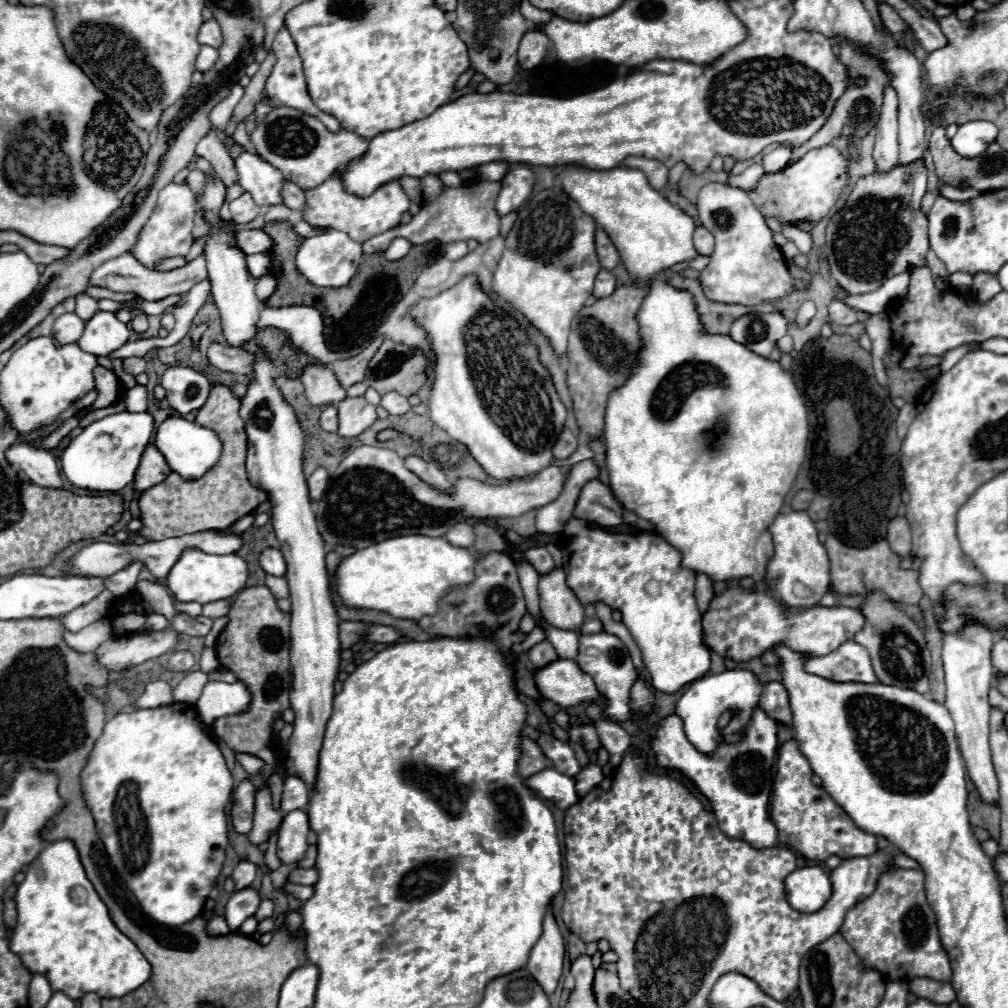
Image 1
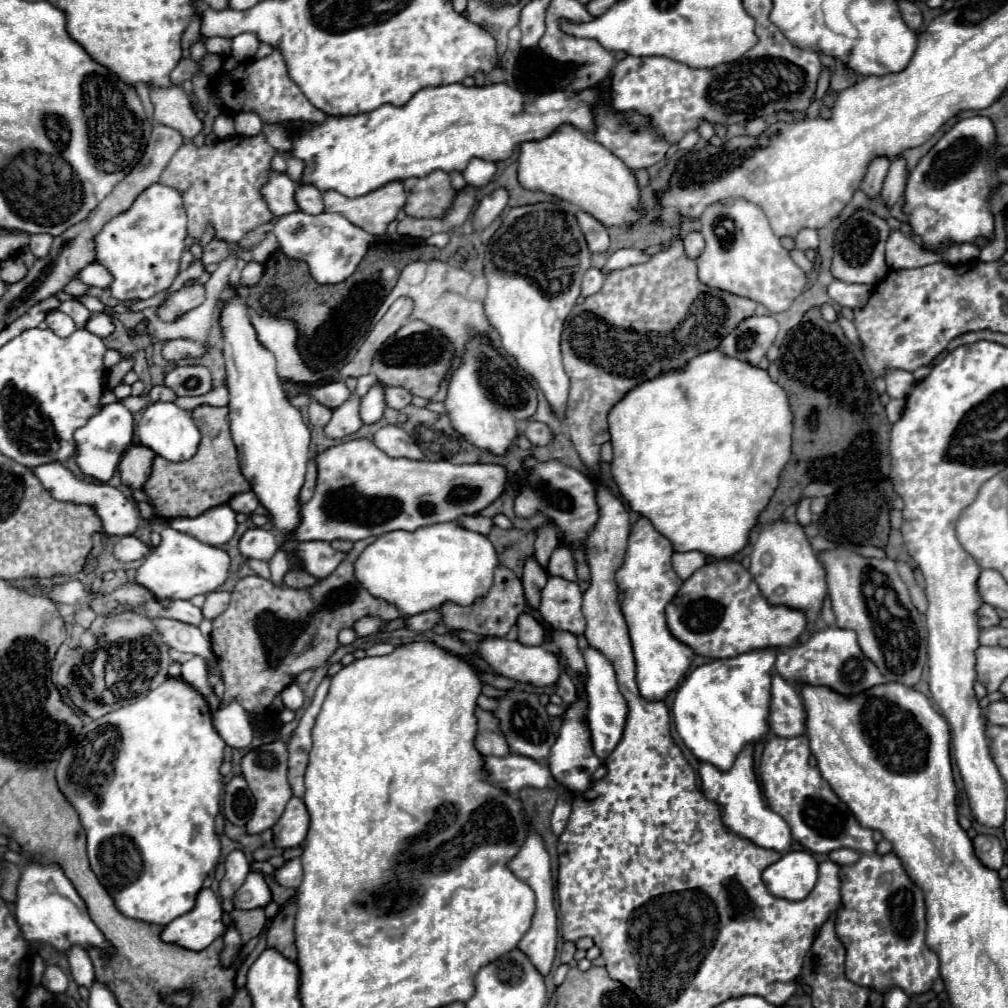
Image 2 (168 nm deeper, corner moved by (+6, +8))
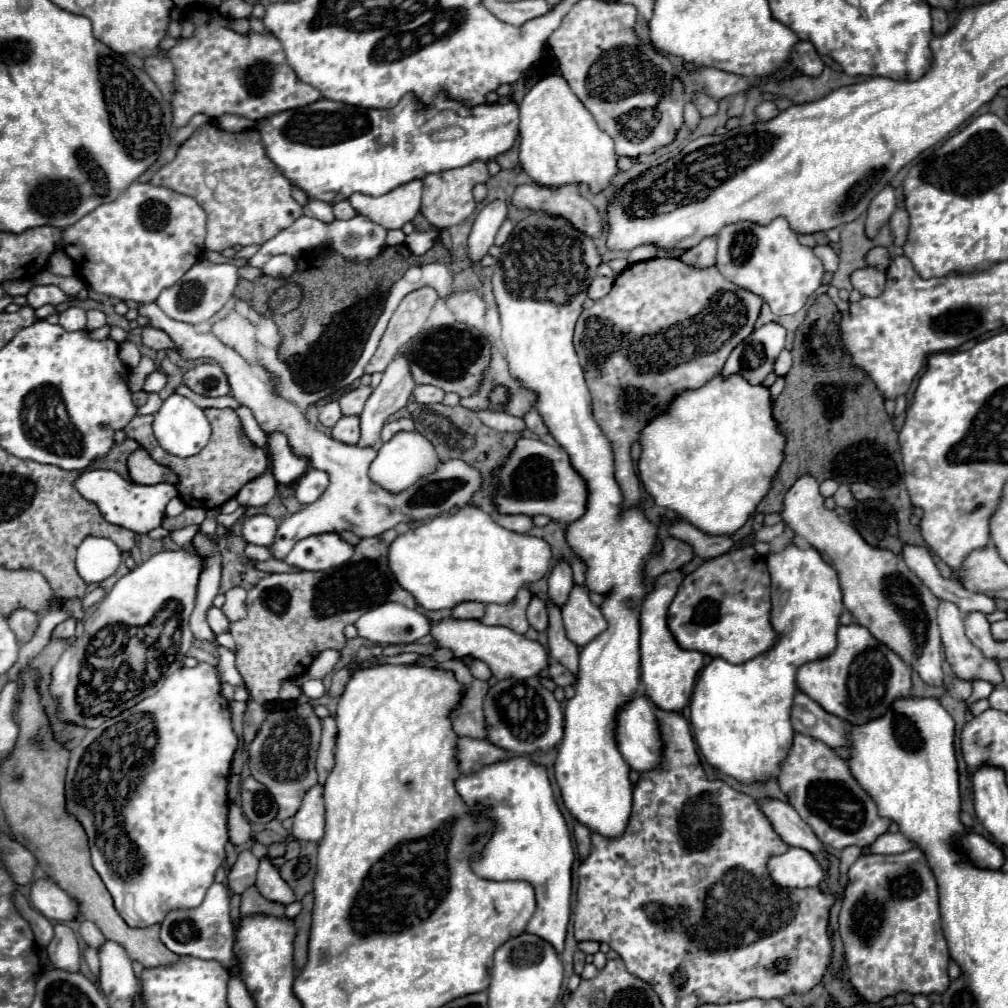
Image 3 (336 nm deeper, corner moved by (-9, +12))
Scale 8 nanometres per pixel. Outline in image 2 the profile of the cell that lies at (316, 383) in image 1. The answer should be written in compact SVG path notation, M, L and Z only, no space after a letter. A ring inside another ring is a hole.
M329 382L329 384L323 384L323 386L313 386L309 388L309 394L313 396L313 400L321 402L323 406L327 408L337 408L339 404L343 404L351 392L347 390L347 386L343 382Z

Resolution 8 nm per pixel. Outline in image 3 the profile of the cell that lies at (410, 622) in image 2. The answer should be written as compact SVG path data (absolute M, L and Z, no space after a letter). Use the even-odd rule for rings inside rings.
M462 602L452 610L452 616L460 618L460 620L466 620L466 618L480 620L484 616L484 612L486 612L486 604L482 604L482 602Z

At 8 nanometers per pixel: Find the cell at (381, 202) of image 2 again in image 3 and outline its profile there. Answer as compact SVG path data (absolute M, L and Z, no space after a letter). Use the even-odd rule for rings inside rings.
M412 180L378 198L366 194L352 194L348 200L358 214L374 220L386 230L394 230L402 228L420 212L420 198L422 180Z

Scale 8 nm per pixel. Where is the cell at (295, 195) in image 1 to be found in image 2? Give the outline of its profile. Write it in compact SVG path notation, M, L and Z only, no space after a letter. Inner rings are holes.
M301 184L297 186L295 200L299 210L307 214L321 214L323 212L323 200L321 200L321 190L313 188L313 184Z

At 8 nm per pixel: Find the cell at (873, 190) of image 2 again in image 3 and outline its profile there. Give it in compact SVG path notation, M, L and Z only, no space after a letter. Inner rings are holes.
M886 186L870 204L868 208L868 216L866 216L866 236L874 238L878 234L878 230L888 224L892 212L896 210L896 192Z

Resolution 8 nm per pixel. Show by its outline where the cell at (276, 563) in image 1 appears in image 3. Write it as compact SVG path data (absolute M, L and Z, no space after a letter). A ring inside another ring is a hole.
M266 514L250 516L242 524L242 536L258 546L270 546L274 540L274 532L278 528L278 522Z

